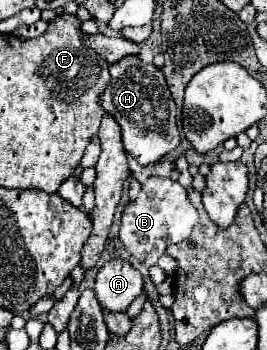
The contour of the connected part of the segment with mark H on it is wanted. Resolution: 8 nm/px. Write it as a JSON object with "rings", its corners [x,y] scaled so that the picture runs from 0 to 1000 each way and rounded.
{"rings":[[[464,163],[457,174],[427,180],[412,197],[412,237],[404,254],[382,266],[375,294],[397,323],[412,323],[442,357],[457,363],[457,403],[472,431],[524,466],[524,471],[569,471],[592,466],[614,443],[652,431],[674,414],[674,374],[659,357],[659,294],[644,271],[629,266],[629,243],[614,231],[614,214],[599,197],[584,197],[569,180],[547,186],[524,163]]]}

